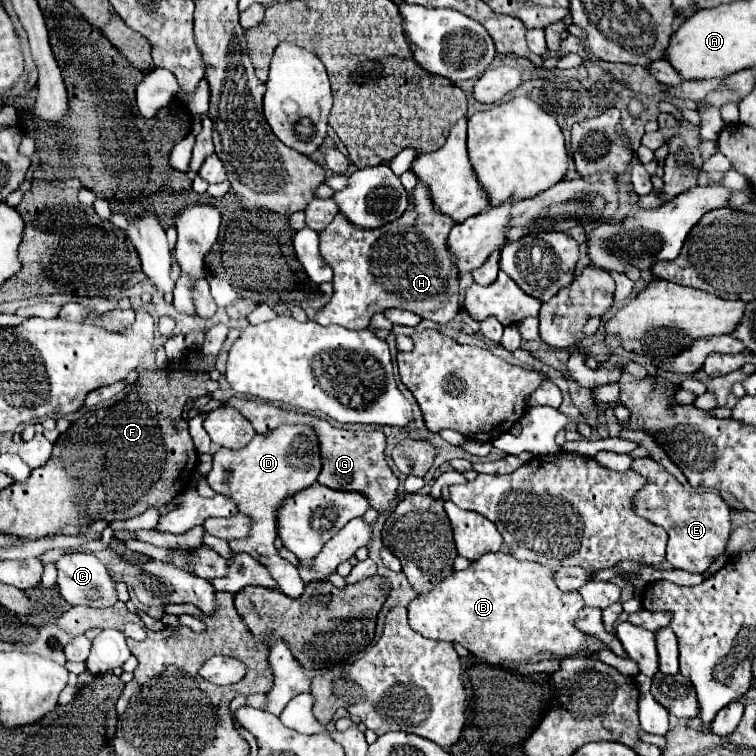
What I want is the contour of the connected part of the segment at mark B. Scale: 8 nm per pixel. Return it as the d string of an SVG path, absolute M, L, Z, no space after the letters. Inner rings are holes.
M508 552L486 554L480 560L474 560L466 570L450 574L450 578L442 580L428 594L416 596L408 606L408 622L410 626L426 638L444 640L444 642L460 642L474 656L490 662L530 662L534 656L552 654L558 658L580 656L588 634L576 628L578 612L584 608L584 600L578 592L562 592L556 586L556 574L536 562L516 560Z

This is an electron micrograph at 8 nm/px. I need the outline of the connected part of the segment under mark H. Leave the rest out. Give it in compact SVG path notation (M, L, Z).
M422 182L414 188L406 212L376 230L354 226L338 212L320 232L320 256L334 270L334 294L314 320L322 326L338 324L348 330L364 330L370 318L386 308L408 310L436 324L454 320L460 310L460 278L454 254L446 246L446 238L454 226L456 222L448 214L436 210Z

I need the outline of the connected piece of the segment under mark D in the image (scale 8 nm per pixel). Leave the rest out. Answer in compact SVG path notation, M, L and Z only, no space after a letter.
M296 424L296 426L280 426L264 436L256 434L254 440L240 450L222 448L220 452L214 454L214 466L208 474L208 486L232 498L238 504L238 510L248 514L252 520L250 534L242 540L230 542L232 552L236 554L246 552L252 558L256 558L274 576L278 588L290 598L298 598L304 592L304 582L298 574L298 568L286 562L274 546L274 538L278 536L276 516L278 508L282 506L282 500L292 498L298 490L310 488L316 482L320 470L322 470L322 458L320 458L320 444L316 430L306 424Z

